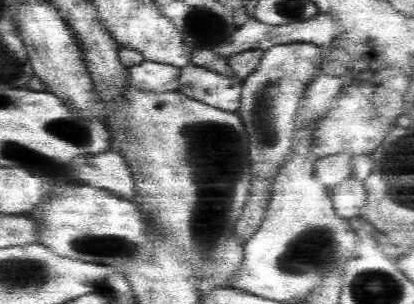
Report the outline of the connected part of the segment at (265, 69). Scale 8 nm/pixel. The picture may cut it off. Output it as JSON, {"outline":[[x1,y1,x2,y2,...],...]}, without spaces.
{"outline":[[293,42,263,51,255,70,243,79,239,110,249,136,250,166,258,176,273,176,280,168,287,151,291,150,295,126,295,112,304,88,312,78,320,55,318,45]]}

